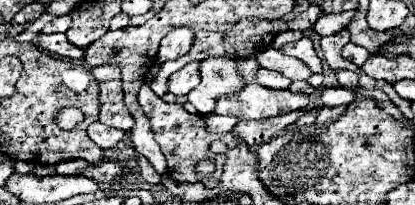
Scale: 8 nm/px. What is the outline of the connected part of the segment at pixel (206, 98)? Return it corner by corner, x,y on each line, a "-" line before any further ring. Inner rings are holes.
207,58
199,66
201,84
187,94
187,100
197,108
199,114
209,114
215,106
215,98
233,94
245,84
239,80
237,64
231,58

